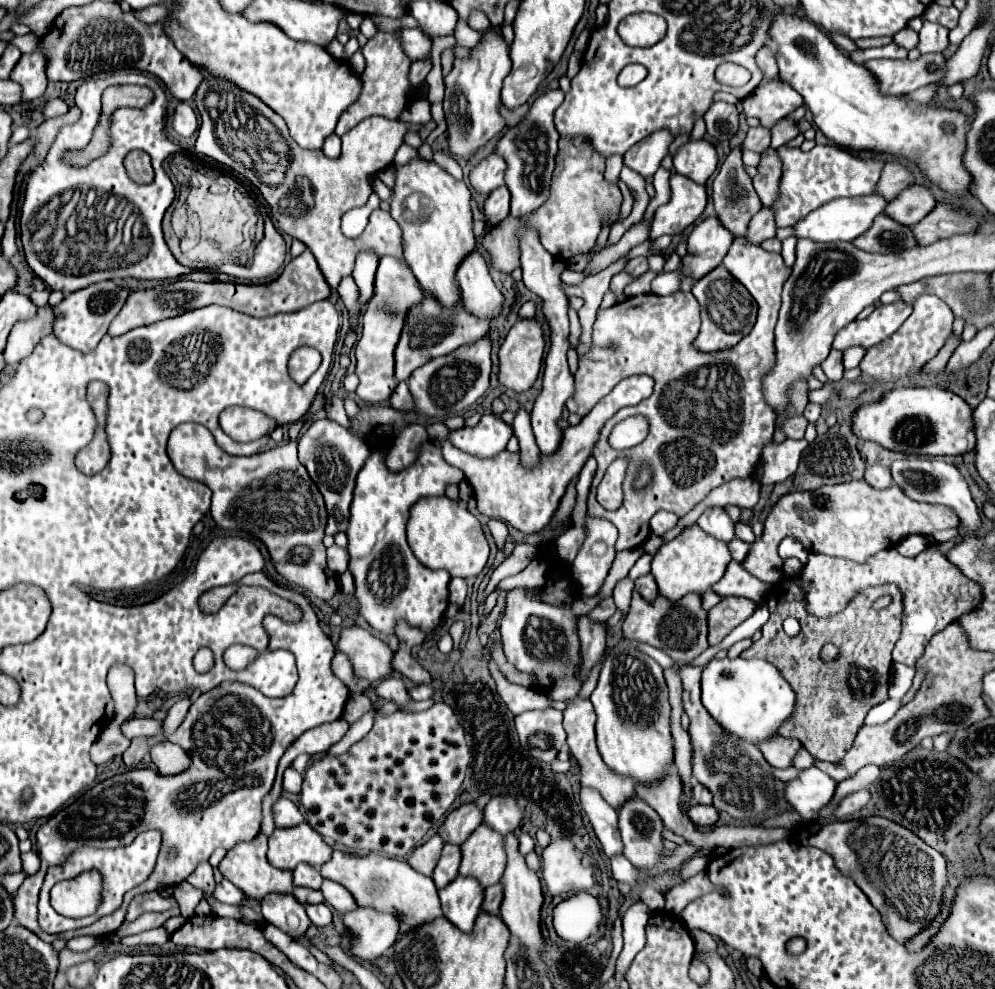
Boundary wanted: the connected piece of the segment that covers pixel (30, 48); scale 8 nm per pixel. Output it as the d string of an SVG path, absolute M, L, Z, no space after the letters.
M32 32L24 36L15 36L9 44L14 44L22 54L27 54L33 52L38 43L38 38Z

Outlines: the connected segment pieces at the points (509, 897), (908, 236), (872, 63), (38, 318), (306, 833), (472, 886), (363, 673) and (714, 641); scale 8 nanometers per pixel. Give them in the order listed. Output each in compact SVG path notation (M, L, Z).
M513 832L505 836L505 852L507 852L507 868L501 876L503 886L503 902L501 902L501 920L507 924L511 934L515 934L523 946L531 948L535 954L543 948L543 936L541 936L541 904L543 904L543 890L537 874L527 868L525 858L519 852L519 840Z
M881 214L873 220L867 232L863 232L853 240L853 244L865 252L889 254L913 248L917 242L907 226L901 226L895 220L891 220L887 214Z
M937 52L921 54L917 60L869 60L865 66L877 76L881 92L909 94L943 78L945 56Z
M48 304L38 308L35 318L19 321L9 334L5 352L7 366L15 366L23 356L29 356L41 338L52 333L54 314Z
M303 822L295 828L275 828L269 836L267 860L279 870L295 870L301 862L319 868L331 858L331 852L321 834Z
M459 876L447 888L439 890L439 898L445 918L461 932L471 932L483 902L483 888L479 888L479 882L469 876Z
M343 628L337 650L351 658L355 674L359 678L371 680L373 684L385 680L395 672L391 666L393 650L363 628Z
M727 596L721 598L717 606L713 606L707 614L709 622L709 646L717 646L735 626L747 620L755 612L757 604L749 598Z

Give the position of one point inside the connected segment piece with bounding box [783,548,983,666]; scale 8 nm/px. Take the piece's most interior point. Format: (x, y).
(934, 592)

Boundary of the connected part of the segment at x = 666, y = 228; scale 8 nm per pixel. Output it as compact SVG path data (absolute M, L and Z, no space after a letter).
M671 174L669 186L671 186L669 202L659 206L651 220L649 236L653 240L663 234L669 236L681 234L701 216L707 204L705 186L699 186L681 174Z

